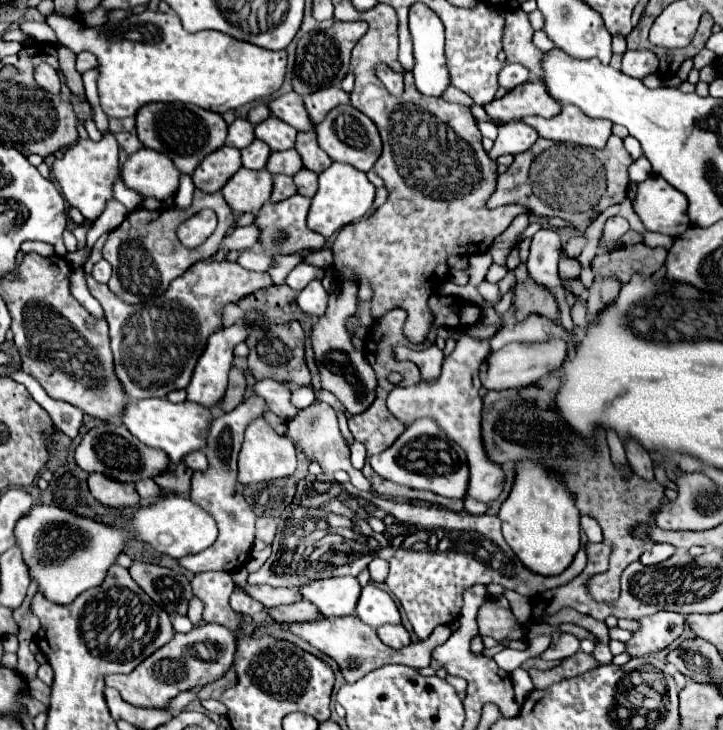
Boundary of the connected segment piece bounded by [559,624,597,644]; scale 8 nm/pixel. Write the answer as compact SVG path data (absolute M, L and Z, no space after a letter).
M563 624L563 626L559 626L559 630L561 630L561 632L569 632L569 634L573 634L573 636L579 638L579 640L589 638L591 642L597 644L597 636L593 636L591 632L585 632L585 628L579 628L579 626L575 626L575 624Z

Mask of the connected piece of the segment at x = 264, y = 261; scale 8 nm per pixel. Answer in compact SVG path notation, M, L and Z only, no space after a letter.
M247 250L247 252L243 252L237 258L237 262L243 264L245 268L249 268L249 270L259 270L259 272L263 270L263 272L267 272L267 268L273 264L273 258L269 254L257 254L253 250Z

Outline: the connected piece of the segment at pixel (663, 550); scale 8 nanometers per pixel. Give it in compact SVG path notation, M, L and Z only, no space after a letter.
M649 544L639 560L641 560L641 564L659 564L659 562L667 560L669 556L673 556L673 552L675 552L675 548L669 544Z

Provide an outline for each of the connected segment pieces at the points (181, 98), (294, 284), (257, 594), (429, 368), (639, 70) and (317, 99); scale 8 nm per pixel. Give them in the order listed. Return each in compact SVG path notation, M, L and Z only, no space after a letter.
M145 10L141 14L131 14L121 24L105 24L103 30L83 26L81 22L61 14L51 14L47 18L47 24L53 28L57 42L61 46L67 46L73 52L89 50L99 58L99 70L101 70L97 80L99 100L101 100L103 112L109 118L122 119L135 116L141 106L151 102L183 102L183 104L195 104L199 108L223 114L247 102L271 96L281 88L287 72L285 50L259 48L217 30L203 30L203 32L189 34L181 26L181 20L177 14Z
M299 264L295 266L289 276L287 276L287 286L291 286L295 292L303 290L311 280L323 280L325 278L325 268L317 268L317 266L311 266L311 264Z
M247 584L245 590L249 592L249 596L259 600L265 608L295 604L295 602L303 600L303 596L297 588L273 588L273 586L251 586L251 584Z
M431 344L425 350L413 352L413 362L419 366L421 378L423 380L431 380L433 376L437 376L437 372L441 372L443 350L437 344Z
M627 50L623 54L621 72L633 78L643 78L647 74L657 72L657 56L649 50Z
M329 86L329 88L321 88L309 96L305 96L305 106L307 112L311 112L311 120L315 124L319 124L329 110L347 104L349 102L349 94L337 86Z

